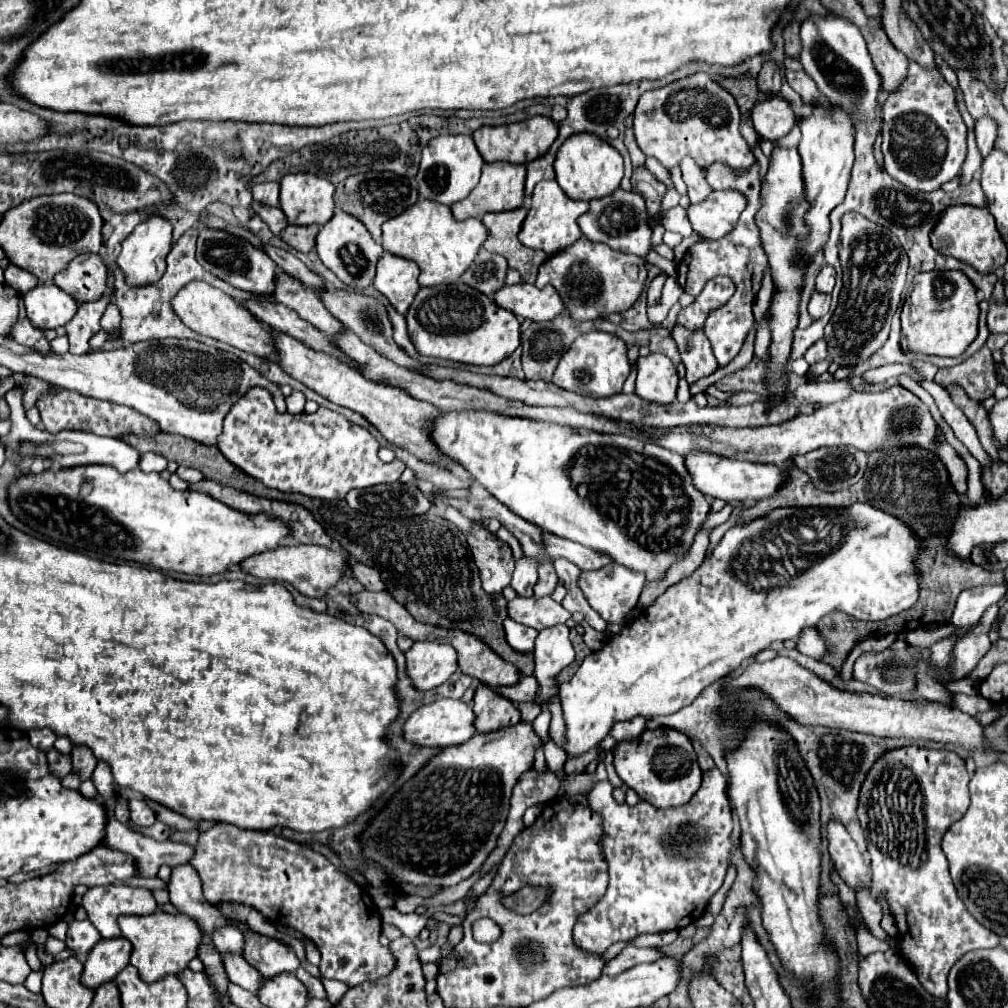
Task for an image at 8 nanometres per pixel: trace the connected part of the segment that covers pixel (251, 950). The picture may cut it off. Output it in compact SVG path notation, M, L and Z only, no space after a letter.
M248 929L244 933L244 959L260 971L262 977L274 977L284 971L296 971L300 967L292 947L280 943L272 937L260 935L258 931Z

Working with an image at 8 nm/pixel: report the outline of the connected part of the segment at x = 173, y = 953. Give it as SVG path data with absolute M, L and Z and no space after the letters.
M156 911L152 915L122 915L118 917L118 925L122 935L132 943L130 963L146 983L154 983L170 973L178 975L198 955L202 945L200 927L186 915L170 915L166 911Z

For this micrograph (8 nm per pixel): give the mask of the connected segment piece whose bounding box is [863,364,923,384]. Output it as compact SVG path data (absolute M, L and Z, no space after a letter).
M890 364L871 369L864 373L863 378L870 384L876 384L901 374L906 374L917 382L923 380L922 376L913 369L911 364Z

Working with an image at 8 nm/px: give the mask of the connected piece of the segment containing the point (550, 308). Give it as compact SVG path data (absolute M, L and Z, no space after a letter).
M518 283L518 285L504 285L494 295L496 305L510 309L520 319L530 321L550 321L554 319L562 309L562 299L558 299L558 293L552 285L546 285L544 289L538 289L530 283Z

